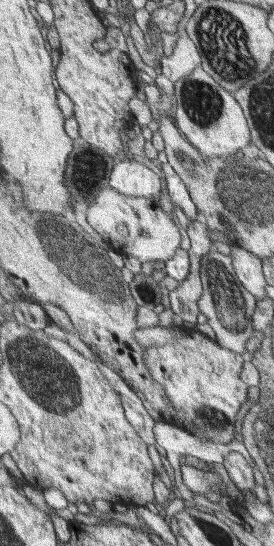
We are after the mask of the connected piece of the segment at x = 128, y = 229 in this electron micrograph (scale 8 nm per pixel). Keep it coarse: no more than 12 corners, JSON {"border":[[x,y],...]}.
{"border":[[110,186],[88,218],[117,252],[166,264],[182,228],[158,197]]}

